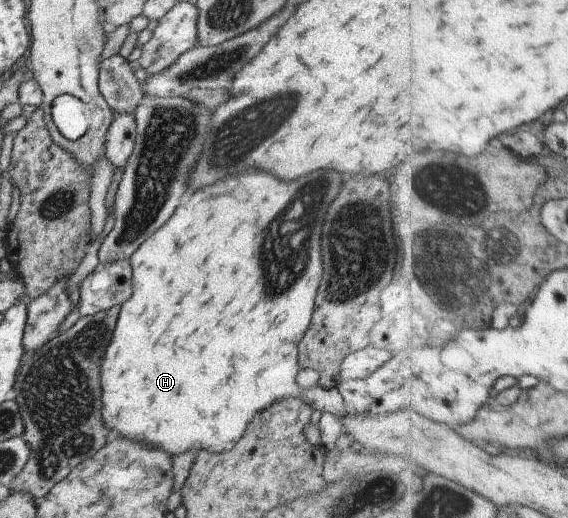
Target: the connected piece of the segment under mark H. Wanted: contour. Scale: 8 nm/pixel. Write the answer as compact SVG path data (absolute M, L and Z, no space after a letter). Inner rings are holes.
M319 170L319 172L317 172L317 174L311 174L311 176L307 176L307 178L303 178L303 180L299 180L299 182L289 182L289 184L283 184L283 182L279 182L279 180L277 180L277 178L275 178L275 176L271 176L271 174L261 174L261 172L245 172L245 174L239 174L239 176L233 176L233 178L229 178L229 180L225 180L225 182L221 182L221 184L217 184L217 186L213 186L213 188L205 188L205 190L201 190L201 192L195 192L195 194L193 194L193 196L191 196L191 198L189 198L189 202L183 202L183 204L181 204L181 206L179 206L179 208L177 208L177 210L175 210L175 214L173 214L173 216L171 216L171 218L169 218L169 220L167 220L167 224L163 224L163 228L159 228L159 230L158 230L158 231L155 231L155 232L154 232L154 233L153 233L153 236L150 236L150 237L149 237L149 238L148 238L148 239L147 239L147 240L146 240L146 241L145 241L145 242L144 242L144 243L143 243L143 244L142 244L142 245L141 245L141 246L139 246L139 248L137 248L137 250L135 250L135 252L134 252L134 253L133 253L133 254L132 254L132 255L131 255L131 256L130 256L130 265L131 265L131 268L132 268L132 293L131 293L131 296L130 296L130 297L129 297L129 298L128 298L128 299L127 299L127 300L126 300L126 301L125 301L125 302L124 302L124 303L123 303L123 304L122 304L122 305L120 305L120 313L119 313L119 314L118 314L118 319L117 319L117 322L116 322L116 327L115 327L115 328L114 328L114 331L113 331L113 332L112 332L112 336L113 336L113 338L111 338L111 344L109 344L109 346L107 346L107 352L105 352L105 354L103 354L103 360L101 360L101 370L99 370L99 372L101 372L101 376L99 376L99 382L101 382L101 392L103 392L103 394L101 394L101 402L103 402L103 412L101 412L101 414L103 414L103 422L105 422L105 426L107 426L107 428L109 428L109 430L117 430L117 432L119 432L119 434L121 434L121 436L123 436L123 438L127 438L127 440L135 440L135 442L141 442L141 444L142 444L142 445L144 445L144 446L145 446L145 447L151 447L151 448L152 448L152 449L159 449L159 450L160 450L160 451L165 451L165 452L166 452L166 453L168 453L168 454L169 454L169 455L170 455L170 456L171 456L171 458L172 458L172 457L174 457L174 456L175 456L175 455L182 455L182 454L183 454L183 453L186 453L186 452L187 452L187 451L194 451L194 452L195 452L195 454L198 454L198 453L199 453L199 452L200 452L200 451L209 451L209 452L210 452L210 453L217 453L217 454L222 454L222 455L225 455L225 454L227 454L227 452L228 452L228 450L231 450L231 449L232 449L232 448L233 448L233 447L234 447L234 446L235 446L235 444L237 444L237 442L239 442L239 440L241 440L241 437L242 437L242 436L243 436L243 435L244 435L244 434L245 434L245 433L246 433L246 430L247 430L247 429L248 429L248 428L249 428L249 427L250 427L250 424L251 424L251 421L252 421L252 420L253 420L253 419L254 419L254 418L255 418L255 417L256 417L256 416L257 416L257 415L258 415L258 414L259 414L259 413L260 413L260 412L263 412L263 411L266 411L266 410L267 410L267 409L268 409L268 408L269 408L269 407L273 407L273 406L274 406L274 404L275 404L275 403L278 403L278 402L281 402L281 401L282 401L282 400L285 400L285 399L286 399L286 398L289 398L289 397L293 397L293 398L298 398L298 399L299 399L299 398L300 398L300 397L301 397L301 398L303 398L303 396L304 396L304 394L309 394L309 388L304 388L304 387L302 387L302 386L300 386L300 385L299 385L299 384L298 384L298 383L297 383L297 382L296 382L296 381L295 381L295 376L297 376L297 373L298 373L298 372L299 372L299 370L300 370L300 368L299 368L299 363L298 363L298 360L299 360L299 349L298 349L298 344L299 344L299 343L300 343L300 342L301 342L301 339L302 339L302 338L303 338L303 336L305 336L305 335L306 335L306 332L307 332L307 328L309 328L309 327L310 327L310 324L311 324L311 321L312 321L312 316L313 316L313 313L314 313L314 310L315 310L315 296L317 296L317 291L318 291L318 288L319 288L319 282L321 282L321 272L323 272L323 264L321 264L321 252L319 252L319 248L321 248L321 238L319 238L319 236L321 236L321 228L323 228L323 212L327 212L327 204L331 204L331 200L333 200L333 198L335 198L335 196L337 196L337 192L339 192L339 188L341 188L341 182L343 182L343 178L341 178L341 176L339 176L339 174L337 174L337 172L335 172L335 170ZM287 204L291 204L291 206L289 206L289 216L291 216L291 220L295 220L295 222L297 222L297 224L287 224Z

